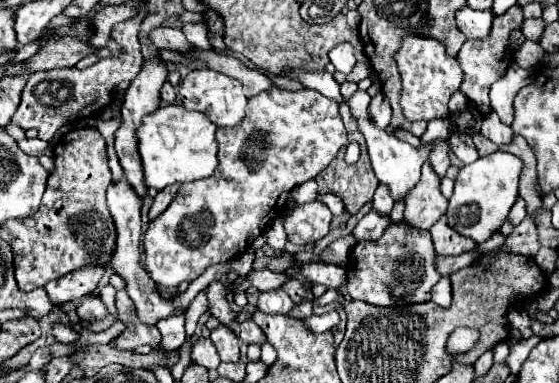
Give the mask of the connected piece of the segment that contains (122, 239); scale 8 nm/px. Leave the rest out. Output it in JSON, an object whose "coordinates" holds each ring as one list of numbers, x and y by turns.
{"coordinates":[[121,180,117,184,109,184,109,188,107,188,107,204,109,204,109,212,113,216,115,230,117,230,117,240,115,240,117,244,115,244,115,252,111,256,111,268,125,280,125,290,127,290,129,298,135,302,139,322,143,322,143,324,157,326,157,322,163,320,163,318,169,318,173,314,185,314,185,310,189,308,191,300,201,290,205,290,211,280,221,280,221,276,227,276,229,270,235,270,239,276,245,276,251,270,251,264,253,264,253,258,255,258,255,250,253,248,245,250,239,258,235,258,231,262,209,266,203,272,203,276,193,280,183,294,171,296,171,298,163,298,159,294,159,290,157,290,157,284,149,278,149,272,143,268,143,260,141,260,141,200,133,194,133,188,125,180]]}

